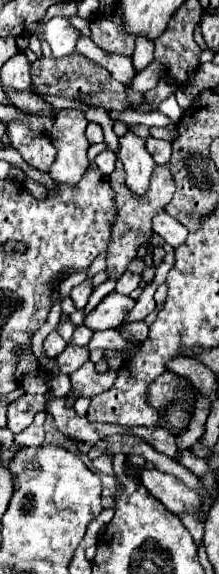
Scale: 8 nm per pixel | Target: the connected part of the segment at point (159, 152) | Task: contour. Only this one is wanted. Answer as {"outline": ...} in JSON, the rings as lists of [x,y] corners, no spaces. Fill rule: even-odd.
{"outline":[[[146,138],[146,148],[150,150],[152,158],[156,164],[166,164],[170,158],[170,142],[168,140],[158,140],[158,138]]]}

